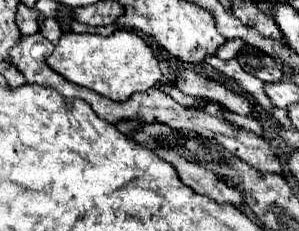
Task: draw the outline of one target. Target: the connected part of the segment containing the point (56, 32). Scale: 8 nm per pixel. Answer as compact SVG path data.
M46 18L46 20L42 22L42 26L40 26L40 32L42 32L42 36L48 38L52 44L56 44L58 38L62 36L62 30L60 30L60 26L58 26L58 22L56 22L54 18Z

